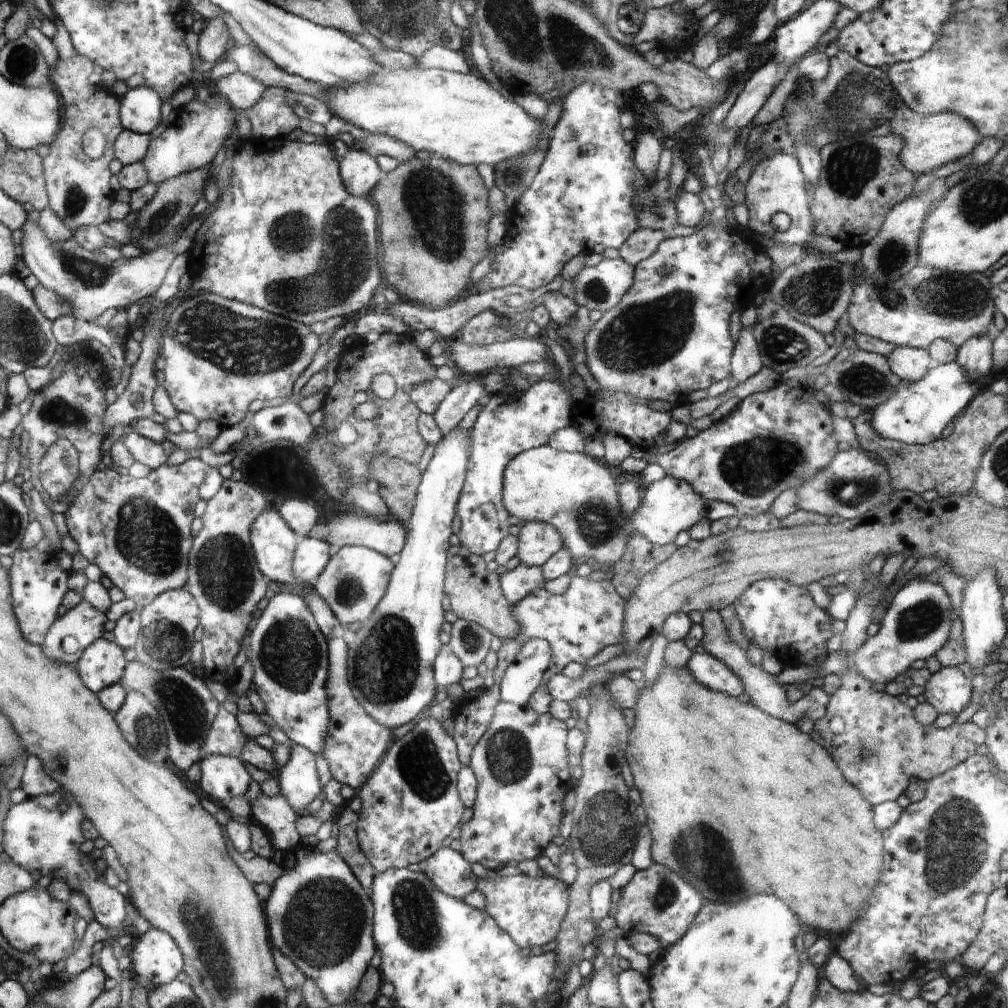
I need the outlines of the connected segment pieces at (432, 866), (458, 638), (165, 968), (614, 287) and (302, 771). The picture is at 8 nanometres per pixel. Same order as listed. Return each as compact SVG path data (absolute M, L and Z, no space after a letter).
M449 846L426 859L424 872L444 894L457 899L477 887L476 875L470 872L468 861Z
M457 619L451 624L449 645L463 666L478 666L489 653L493 634L472 621Z
M149 929L137 940L130 955L130 968L136 977L152 985L165 985L182 972L182 954L177 942L166 932Z
M603 259L596 266L584 265L580 273L571 281L564 281L564 287L574 285L574 298L578 306L588 310L596 309L601 313L606 312L619 304L635 284L635 266L624 259Z
M293 743L288 762L279 766L276 776L281 788L280 795L288 801L296 814L306 814L311 802L320 794L312 751Z

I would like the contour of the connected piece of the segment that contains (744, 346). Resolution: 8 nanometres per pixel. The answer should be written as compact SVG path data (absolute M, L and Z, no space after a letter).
M742 327L736 335L735 354L732 357L732 376L744 382L763 367L751 327Z

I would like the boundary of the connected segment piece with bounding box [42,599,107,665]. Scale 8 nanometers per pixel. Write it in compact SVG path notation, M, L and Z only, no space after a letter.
M82 599L48 628L42 644L48 658L66 665L78 664L85 648L102 638L106 621L103 612Z

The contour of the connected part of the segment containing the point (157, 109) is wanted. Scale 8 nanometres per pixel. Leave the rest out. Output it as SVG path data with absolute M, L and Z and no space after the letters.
M134 88L126 94L122 106L122 122L124 128L138 134L149 135L160 122L162 100L160 94L152 88Z

